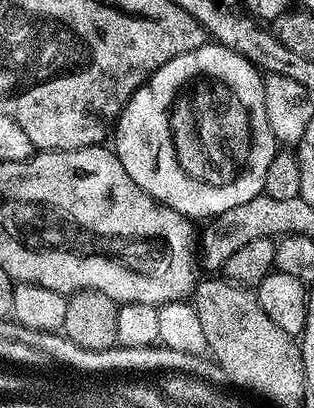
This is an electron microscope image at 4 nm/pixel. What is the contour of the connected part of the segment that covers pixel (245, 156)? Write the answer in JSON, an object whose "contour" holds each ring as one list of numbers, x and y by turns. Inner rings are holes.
{"contour":[[207,42,199,46,199,50,187,50,187,54,179,54,179,58,171,58,171,62,159,66,159,70,155,70,155,74,150,76,143,86,139,86,139,90,135,90,132,98,125,103,121,117,111,133,111,147,117,153,119,162,123,162,123,170,131,174,131,182,135,182,135,186,139,186,147,194,151,194,151,198,155,198,160,204,166,204,171,210,189,217,194,222,200,222,204,216,217,217,225,210,234,209,235,206,264,193,267,166,271,166,271,158,275,158,279,150,275,134,271,134,271,122,267,122,267,102,263,102,264,85,265,81,258,68,247,62,243,54,227,46]]}

